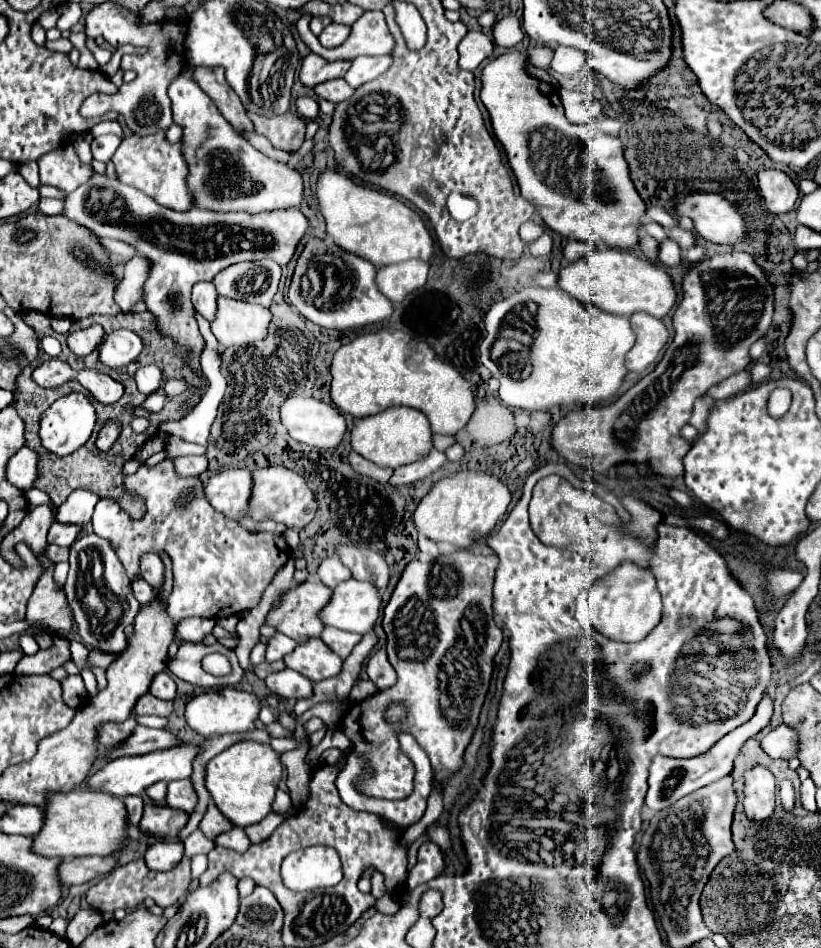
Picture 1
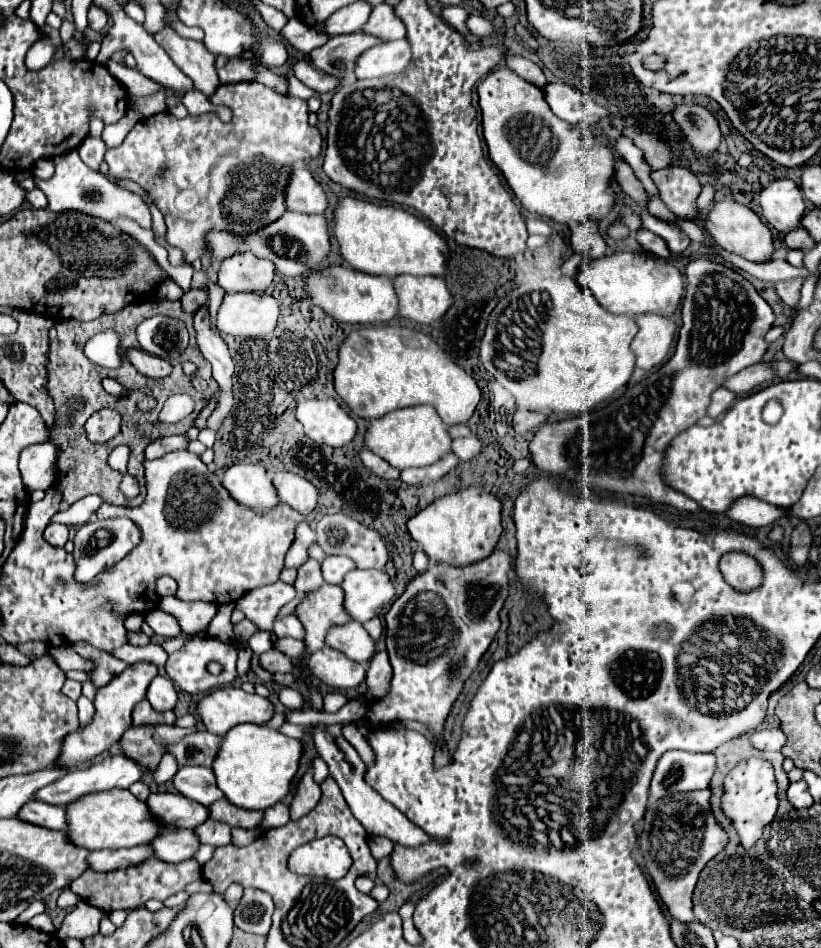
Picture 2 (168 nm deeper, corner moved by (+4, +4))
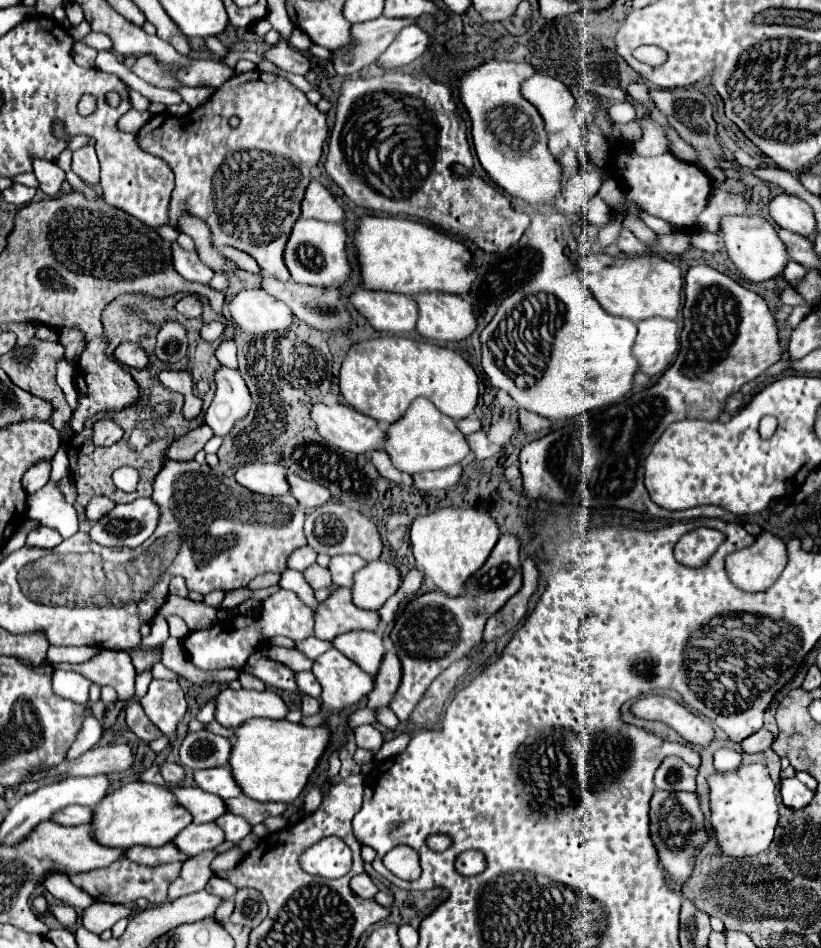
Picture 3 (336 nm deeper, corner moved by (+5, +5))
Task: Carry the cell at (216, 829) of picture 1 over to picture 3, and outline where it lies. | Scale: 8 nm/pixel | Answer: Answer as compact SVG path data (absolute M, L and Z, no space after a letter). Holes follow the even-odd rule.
M239 796L235 800L225 800L229 812L243 816L251 826L263 822L267 816L281 816L287 810L287 804L283 802L257 802L247 796Z

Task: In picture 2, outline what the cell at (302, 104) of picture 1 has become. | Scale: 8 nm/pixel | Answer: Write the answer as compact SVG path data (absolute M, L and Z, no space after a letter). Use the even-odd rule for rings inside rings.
M258 69L258 81L264 83L266 87L274 89L276 93L280 95L288 95L288 81L286 77L274 73L274 71L268 71L268 69Z

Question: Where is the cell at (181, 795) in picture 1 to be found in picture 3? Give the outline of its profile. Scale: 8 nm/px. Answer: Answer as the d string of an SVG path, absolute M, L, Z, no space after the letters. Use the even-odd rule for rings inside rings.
M209 768L209 770L199 770L193 772L193 780L199 788L203 788L205 792L217 794L223 800L227 798L235 798L241 796L243 790L237 786L231 768Z

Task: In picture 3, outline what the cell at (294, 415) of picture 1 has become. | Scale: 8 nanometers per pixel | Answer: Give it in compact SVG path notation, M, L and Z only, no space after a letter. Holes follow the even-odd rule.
M315 404L311 410L311 418L315 420L319 434L329 444L353 454L383 450L383 444L387 440L385 430L379 428L373 418L345 404Z

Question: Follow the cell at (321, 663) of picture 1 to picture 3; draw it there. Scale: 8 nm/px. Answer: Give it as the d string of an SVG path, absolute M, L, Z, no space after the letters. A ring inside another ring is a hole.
M331 648L329 652L325 652L323 656L319 656L313 664L313 674L317 676L317 680L321 682L323 686L323 692L321 692L321 708L315 716L305 716L301 722L305 722L307 726L319 726L321 722L327 720L329 714L337 714L341 712L343 708L349 708L349 706L355 706L363 696L367 696L371 690L373 690L373 678L363 672L353 660L349 660L347 656L343 656L339 650Z

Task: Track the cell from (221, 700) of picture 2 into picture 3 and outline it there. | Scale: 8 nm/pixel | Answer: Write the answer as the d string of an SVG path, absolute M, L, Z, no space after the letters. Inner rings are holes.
M221 690L217 696L215 720L227 728L239 728L251 718L285 718L287 702L273 690Z

